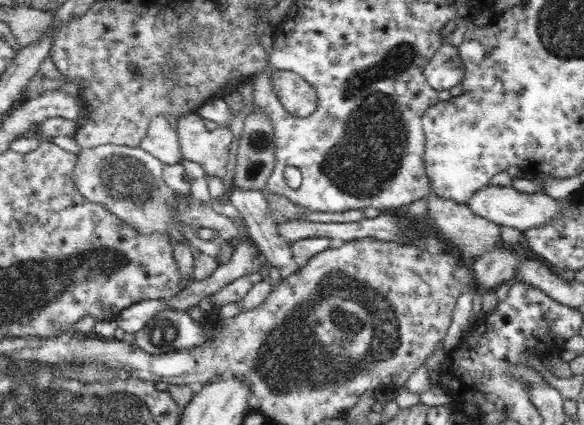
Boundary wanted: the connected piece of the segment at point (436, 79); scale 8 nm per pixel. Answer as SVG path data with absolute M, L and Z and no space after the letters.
M442 43L426 65L424 74L430 86L439 92L462 83L466 71L460 46Z

